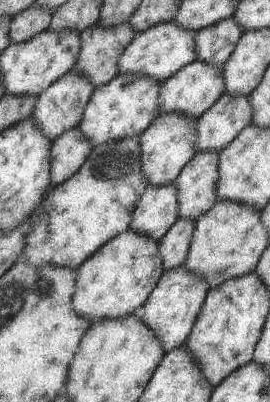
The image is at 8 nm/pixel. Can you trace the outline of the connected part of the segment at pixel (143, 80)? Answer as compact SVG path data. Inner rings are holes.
M118 74L113 80L98 87L85 109L79 129L90 139L92 147L121 140L125 136L138 136L160 114L163 83L147 74Z

